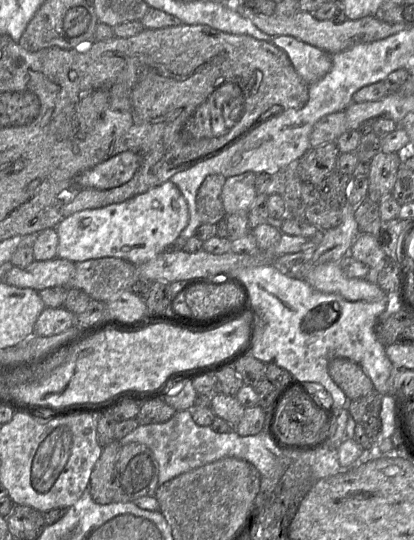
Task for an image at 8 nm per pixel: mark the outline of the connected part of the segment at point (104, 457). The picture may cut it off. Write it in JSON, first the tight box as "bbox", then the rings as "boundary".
{"bbox":[89,440,120,504],"boundary":[[[118,440],[103,447],[91,472],[89,490],[92,499],[97,504],[108,504],[113,501],[112,481],[120,448]]]}

